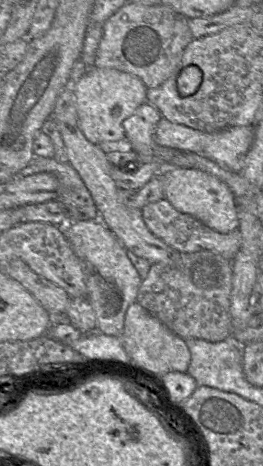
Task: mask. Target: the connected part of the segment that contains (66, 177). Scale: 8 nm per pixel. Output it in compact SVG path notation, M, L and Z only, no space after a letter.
M34 156L29 165L18 175L29 176L38 173L52 173L59 181L57 200L66 208L67 212L73 214L73 221L94 220L98 219L98 211L94 201L81 180L78 173L69 163L60 163L54 158L44 158Z

